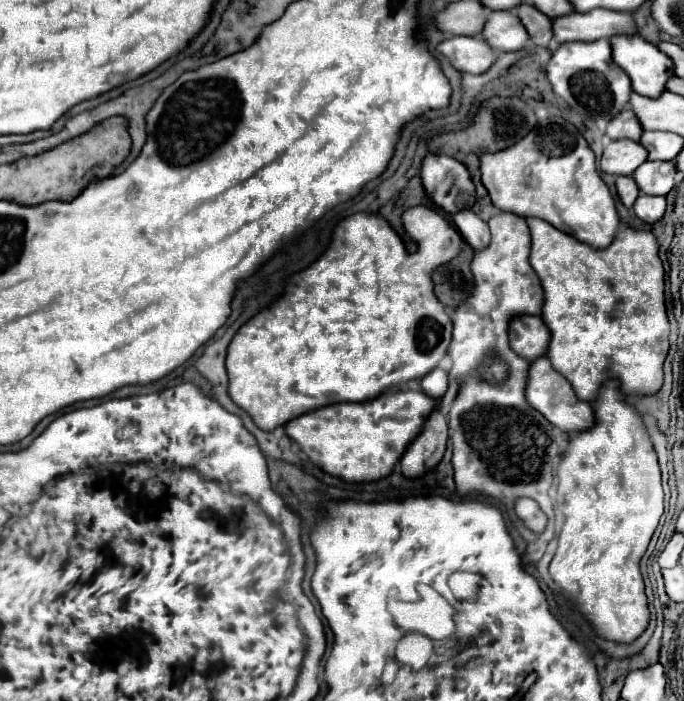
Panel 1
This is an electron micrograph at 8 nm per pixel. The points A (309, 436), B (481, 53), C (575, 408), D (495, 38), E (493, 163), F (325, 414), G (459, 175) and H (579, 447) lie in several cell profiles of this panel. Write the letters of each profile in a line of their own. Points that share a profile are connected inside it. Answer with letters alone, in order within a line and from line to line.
A F
B
C
D
E
G
H

